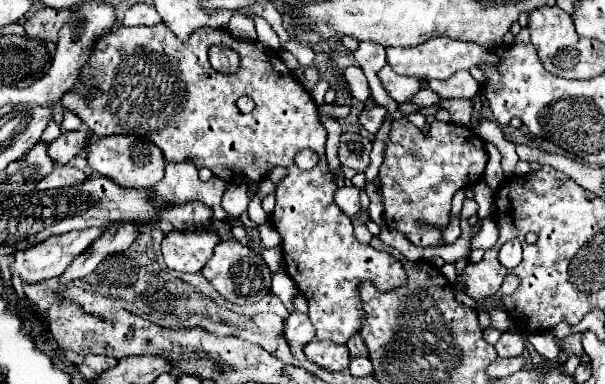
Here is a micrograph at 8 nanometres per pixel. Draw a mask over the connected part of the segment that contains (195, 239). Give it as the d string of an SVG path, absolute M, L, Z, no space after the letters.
M170 232L162 240L162 258L170 270L196 274L212 256L218 236L212 232Z

